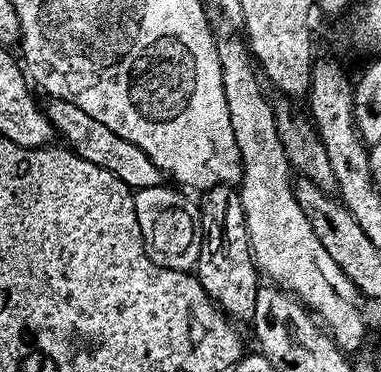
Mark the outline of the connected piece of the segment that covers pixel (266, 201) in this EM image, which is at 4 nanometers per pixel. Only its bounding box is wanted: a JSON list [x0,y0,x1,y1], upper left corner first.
[215,33,363,352]

